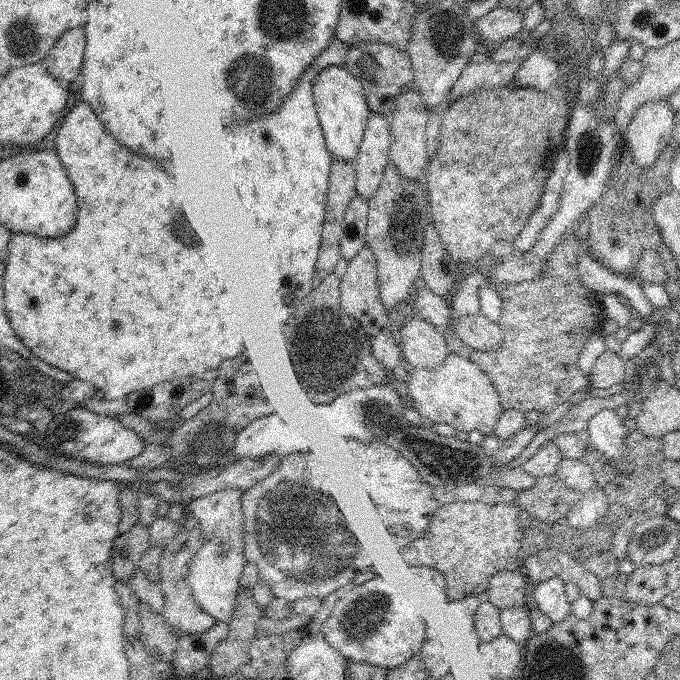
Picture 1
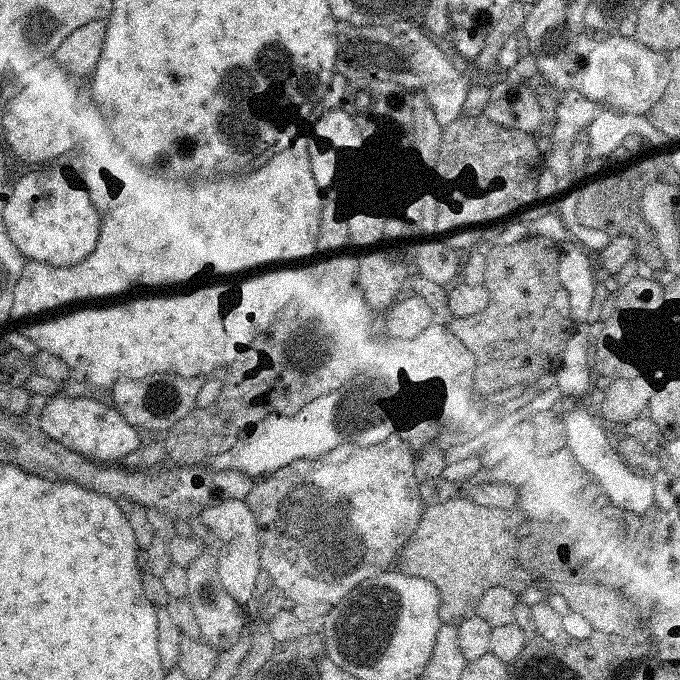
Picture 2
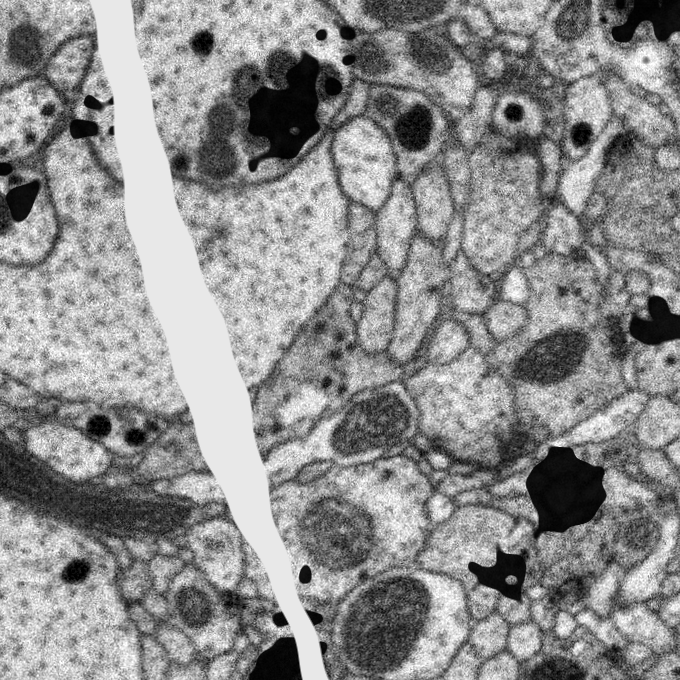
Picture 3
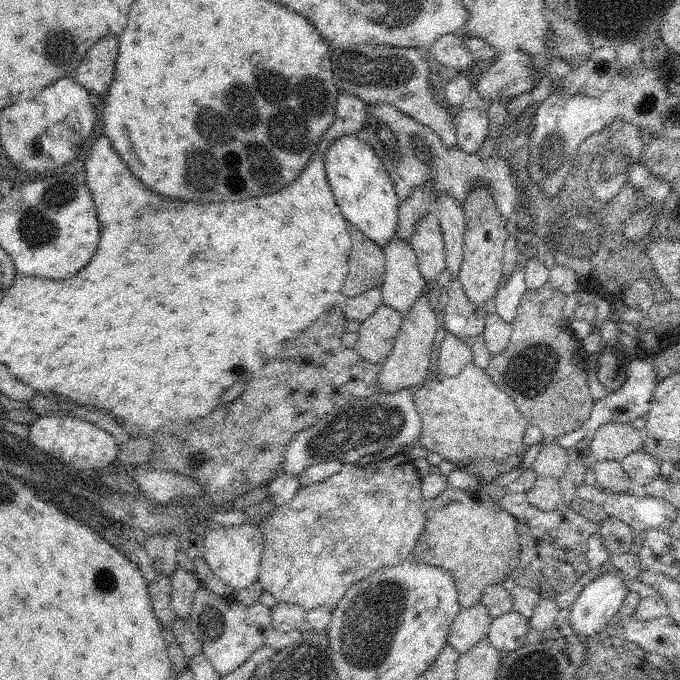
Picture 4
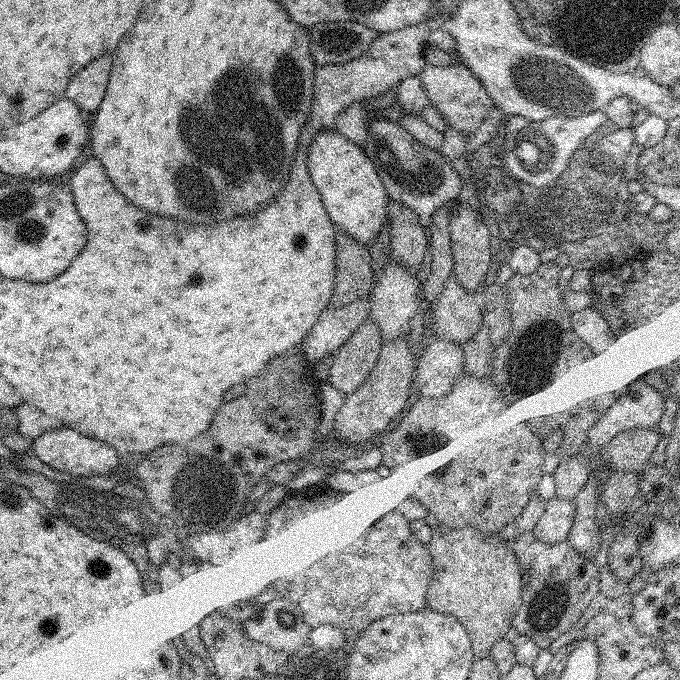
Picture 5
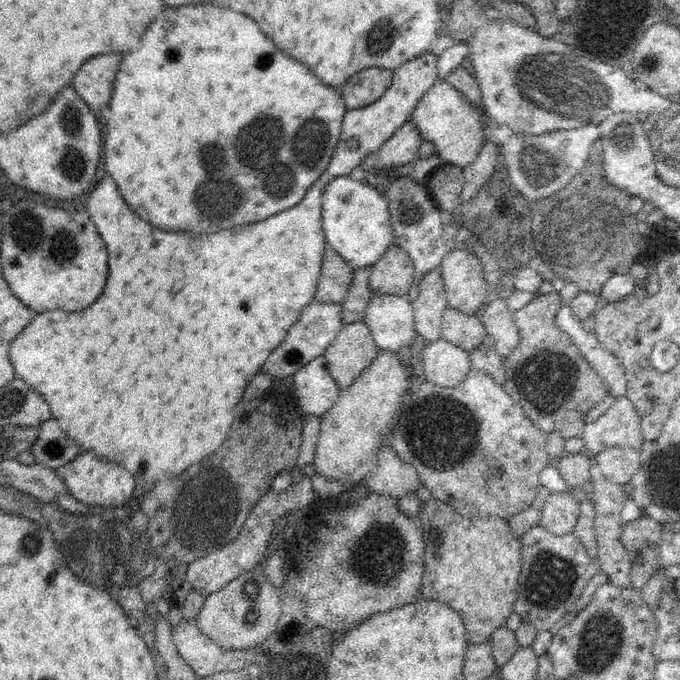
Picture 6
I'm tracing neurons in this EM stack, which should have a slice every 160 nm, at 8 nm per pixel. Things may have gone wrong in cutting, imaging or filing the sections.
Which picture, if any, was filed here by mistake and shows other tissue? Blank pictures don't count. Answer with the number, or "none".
none

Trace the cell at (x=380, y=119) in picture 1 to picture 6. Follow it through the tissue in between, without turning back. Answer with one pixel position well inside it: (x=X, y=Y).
(x=391, y=321)

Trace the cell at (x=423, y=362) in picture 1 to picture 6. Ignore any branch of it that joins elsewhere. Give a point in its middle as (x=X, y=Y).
(x=446, y=365)

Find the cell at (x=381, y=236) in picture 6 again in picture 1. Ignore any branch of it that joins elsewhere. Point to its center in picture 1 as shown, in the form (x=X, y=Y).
(x=340, y=100)

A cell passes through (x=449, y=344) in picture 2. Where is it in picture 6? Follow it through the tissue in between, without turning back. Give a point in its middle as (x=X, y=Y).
(x=474, y=446)

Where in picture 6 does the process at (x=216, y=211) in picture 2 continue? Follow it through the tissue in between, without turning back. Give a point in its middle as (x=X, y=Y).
(x=159, y=366)

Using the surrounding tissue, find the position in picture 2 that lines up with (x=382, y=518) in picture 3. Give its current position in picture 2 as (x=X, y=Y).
(x=372, y=519)

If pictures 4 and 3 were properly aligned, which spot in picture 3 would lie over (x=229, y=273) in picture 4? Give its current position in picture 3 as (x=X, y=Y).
(x=244, y=273)

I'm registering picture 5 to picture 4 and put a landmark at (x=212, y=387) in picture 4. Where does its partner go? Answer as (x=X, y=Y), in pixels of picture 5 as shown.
(x=199, y=390)

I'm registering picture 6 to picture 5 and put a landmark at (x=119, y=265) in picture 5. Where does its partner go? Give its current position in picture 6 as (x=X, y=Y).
(x=136, y=273)

